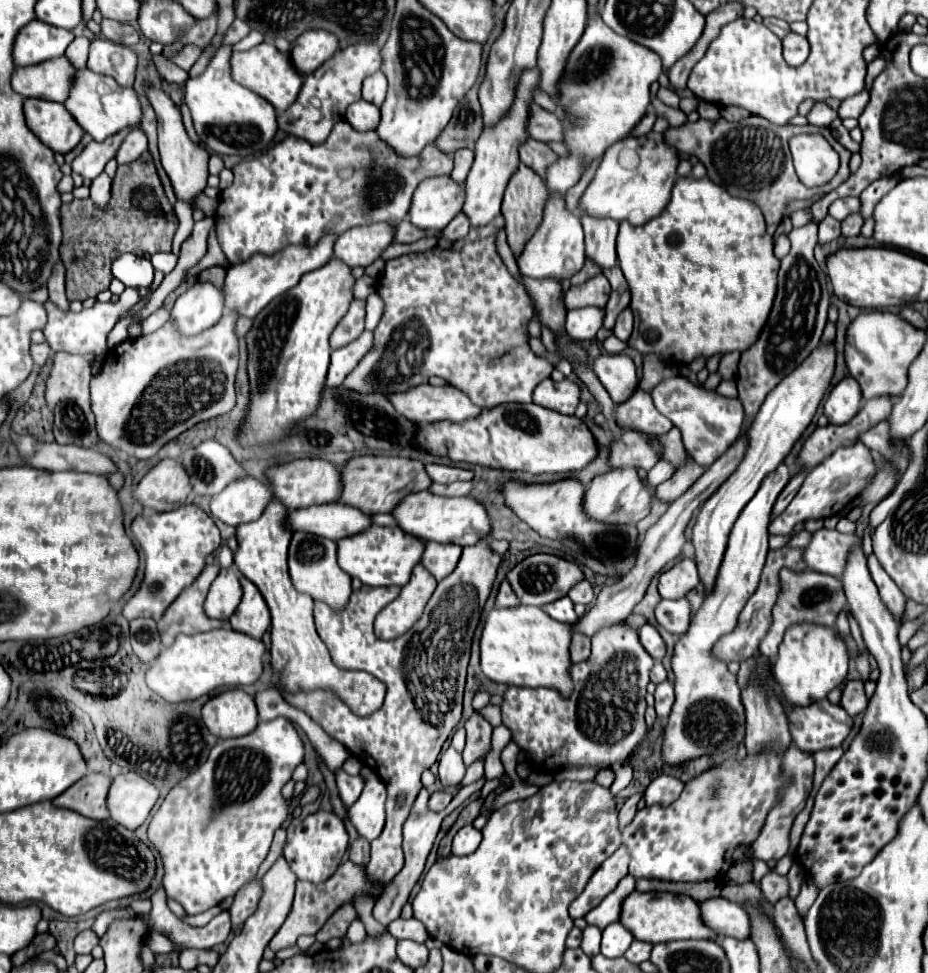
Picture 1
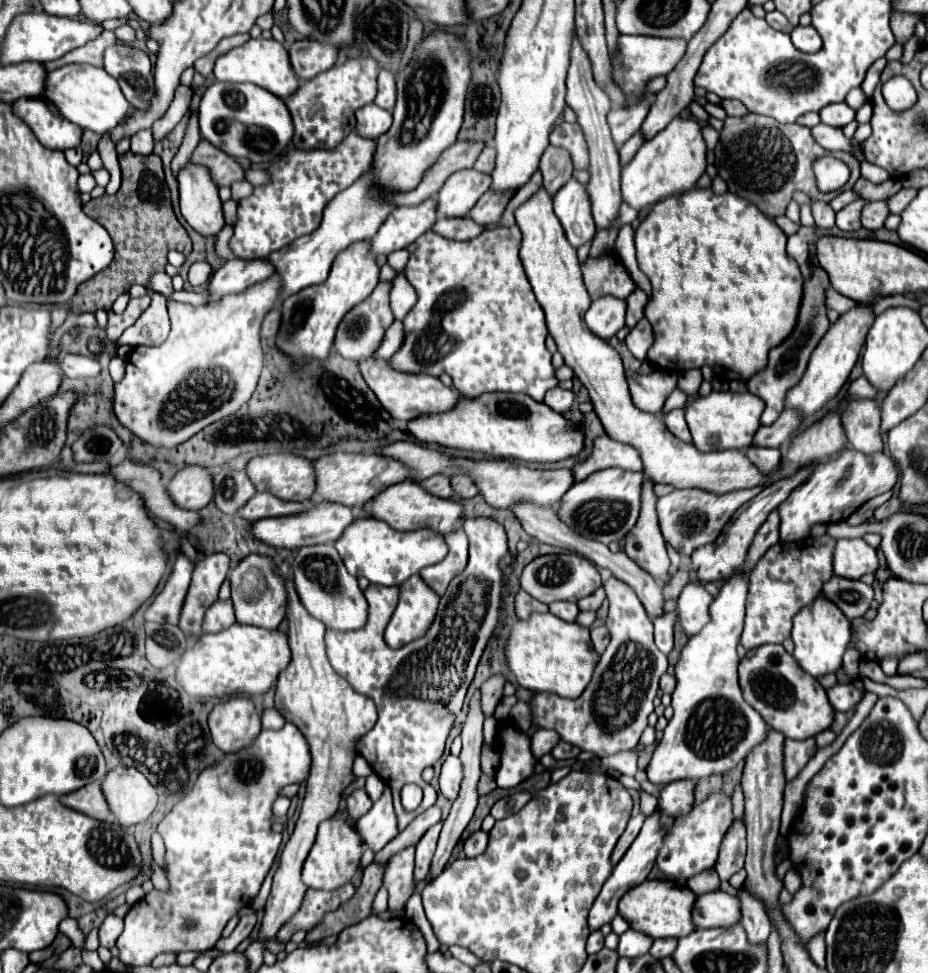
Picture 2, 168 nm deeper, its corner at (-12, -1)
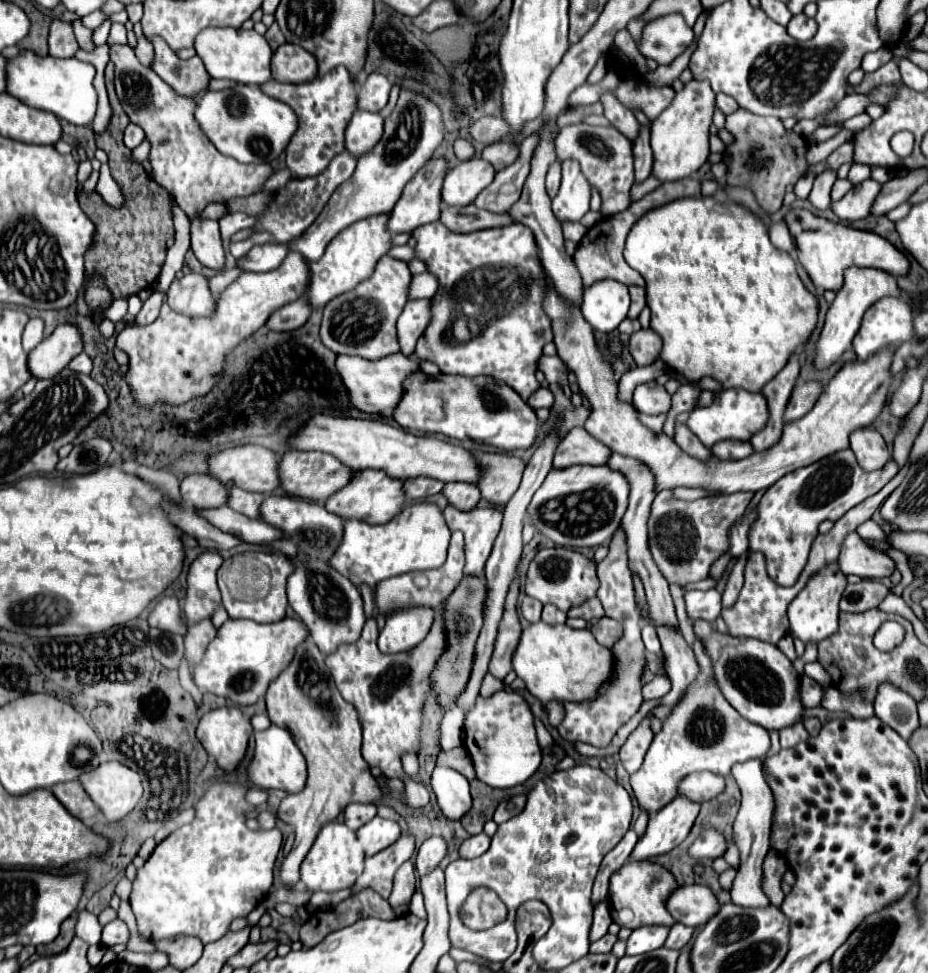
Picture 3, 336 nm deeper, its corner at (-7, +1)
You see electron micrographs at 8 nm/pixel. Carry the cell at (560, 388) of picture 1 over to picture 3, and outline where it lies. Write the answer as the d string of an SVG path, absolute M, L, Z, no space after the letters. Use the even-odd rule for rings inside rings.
M539 388L529 400L527 400L527 404L531 406L531 408L551 408L553 404L555 404L555 396L553 396L553 392L551 390L547 390L547 388Z

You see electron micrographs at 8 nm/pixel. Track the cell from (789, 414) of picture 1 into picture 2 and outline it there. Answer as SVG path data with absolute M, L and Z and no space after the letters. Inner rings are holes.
M876 300L856 304L828 328L828 332L824 334L820 344L814 348L802 380L788 392L786 408L798 408L804 416L808 416L808 414L814 414L816 410L820 410L830 398L834 398L838 394L838 390L844 386L844 382L848 380L848 376L858 360L860 348L864 344L864 338L866 338L870 326L874 324L874 318L876 318L872 312L874 304L876 304Z

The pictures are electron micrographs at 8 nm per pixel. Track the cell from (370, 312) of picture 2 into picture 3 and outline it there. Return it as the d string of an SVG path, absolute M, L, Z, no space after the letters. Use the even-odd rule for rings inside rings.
M383 256L369 280L361 282L359 288L333 298L325 306L321 324L321 342L335 354L361 356L365 360L379 360L399 352L395 322L407 302L409 280L411 274L405 262Z

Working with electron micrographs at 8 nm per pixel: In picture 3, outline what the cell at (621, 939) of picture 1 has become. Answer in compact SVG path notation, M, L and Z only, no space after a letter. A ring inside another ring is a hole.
M643 926L631 932L631 936L627 938L627 950L625 954L645 954L651 952L659 946L663 946L665 938L667 938L669 928L667 926Z

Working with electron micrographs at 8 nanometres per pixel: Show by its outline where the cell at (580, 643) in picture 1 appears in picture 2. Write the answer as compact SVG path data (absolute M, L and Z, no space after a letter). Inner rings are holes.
M598 626L598 628L592 628L590 634L592 634L592 644L594 644L596 652L602 654L602 652L606 650L608 642L610 642L610 632L608 632L608 628L606 628L606 626Z

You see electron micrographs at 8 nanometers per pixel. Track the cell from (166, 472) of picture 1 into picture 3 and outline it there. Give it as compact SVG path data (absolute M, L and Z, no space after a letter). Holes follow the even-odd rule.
M189 474L179 484L181 498L195 510L217 508L227 500L227 488L221 480L209 474Z

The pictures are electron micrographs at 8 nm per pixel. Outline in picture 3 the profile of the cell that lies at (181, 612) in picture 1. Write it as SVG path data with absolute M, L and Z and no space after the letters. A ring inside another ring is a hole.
M203 552L189 566L187 576L187 594L185 594L185 616L189 624L195 624L203 618L211 618L215 606L221 602L215 572L223 564L223 558L217 552Z

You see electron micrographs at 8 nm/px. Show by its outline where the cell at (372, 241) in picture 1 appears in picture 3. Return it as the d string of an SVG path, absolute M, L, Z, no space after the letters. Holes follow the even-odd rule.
M429 160L427 166L423 166L419 170L419 174L407 184L407 188L403 190L403 196L399 198L399 202L395 204L395 208L389 214L389 220L387 220L389 234L411 234L415 228L439 220L441 184L443 184L445 172L447 172L447 168L445 168L443 160Z

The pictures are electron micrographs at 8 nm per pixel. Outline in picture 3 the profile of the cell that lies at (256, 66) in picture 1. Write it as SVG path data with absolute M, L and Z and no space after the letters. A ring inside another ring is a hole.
M207 28L195 40L197 56L203 60L211 78L227 78L239 84L261 86L273 80L271 58L273 50L263 36L255 30L235 30L235 28Z

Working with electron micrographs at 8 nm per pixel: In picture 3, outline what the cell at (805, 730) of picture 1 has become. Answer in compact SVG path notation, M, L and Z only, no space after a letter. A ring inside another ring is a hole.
M703 620L693 628L697 636L703 636L707 654L713 658L715 678L723 696L743 718L753 724L761 724L767 730L781 730L803 720L805 706L799 696L799 674L777 646L755 638L733 638L729 634L721 634Z

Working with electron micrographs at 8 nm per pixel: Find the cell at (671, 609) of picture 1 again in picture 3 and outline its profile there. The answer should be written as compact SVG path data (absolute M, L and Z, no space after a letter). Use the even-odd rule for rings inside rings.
M715 588L707 592L701 592L701 590L687 592L685 604L687 604L687 616L691 622L707 620L709 624L713 624L721 614L721 594Z

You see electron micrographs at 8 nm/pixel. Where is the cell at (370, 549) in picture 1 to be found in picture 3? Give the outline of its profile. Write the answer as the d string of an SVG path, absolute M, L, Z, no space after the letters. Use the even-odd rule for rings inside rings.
M415 502L407 506L405 512L395 516L395 520L381 526L365 524L355 518L345 520L343 540L335 550L335 556L331 556L329 564L337 572L347 576L355 586L357 584L375 586L381 580L405 572L439 568L447 558L449 538L451 530L445 524L443 512L431 502Z

